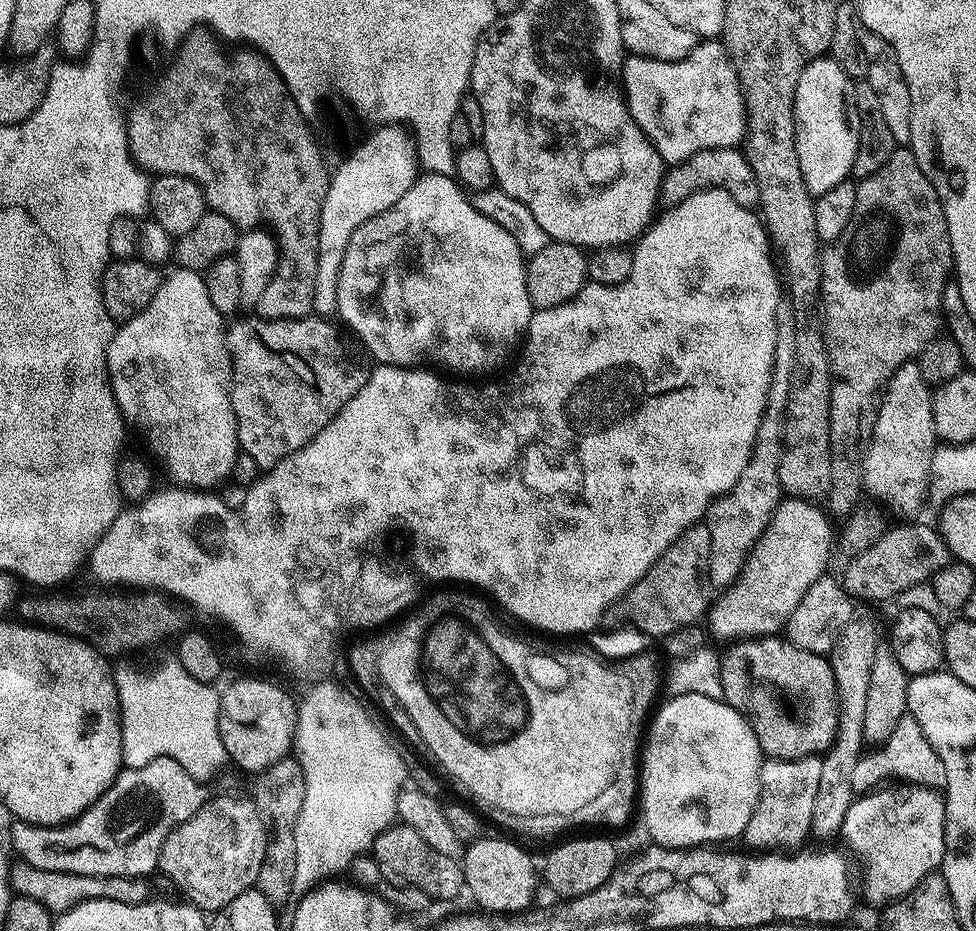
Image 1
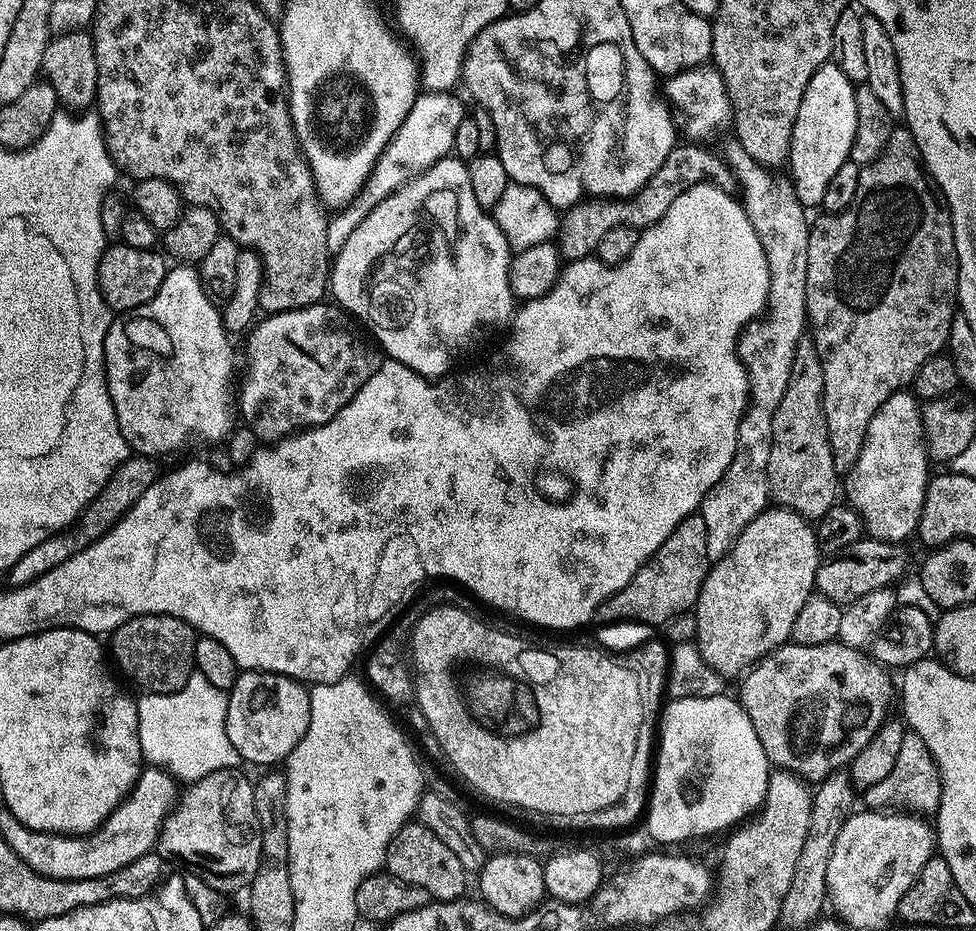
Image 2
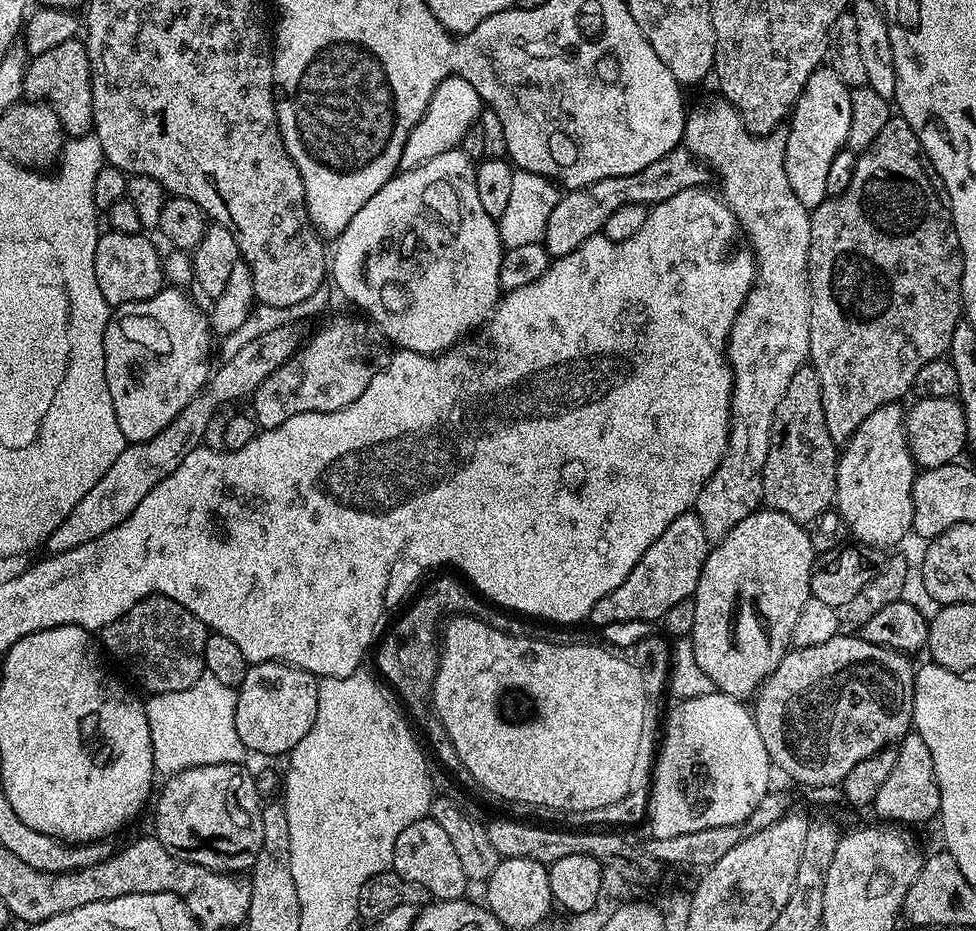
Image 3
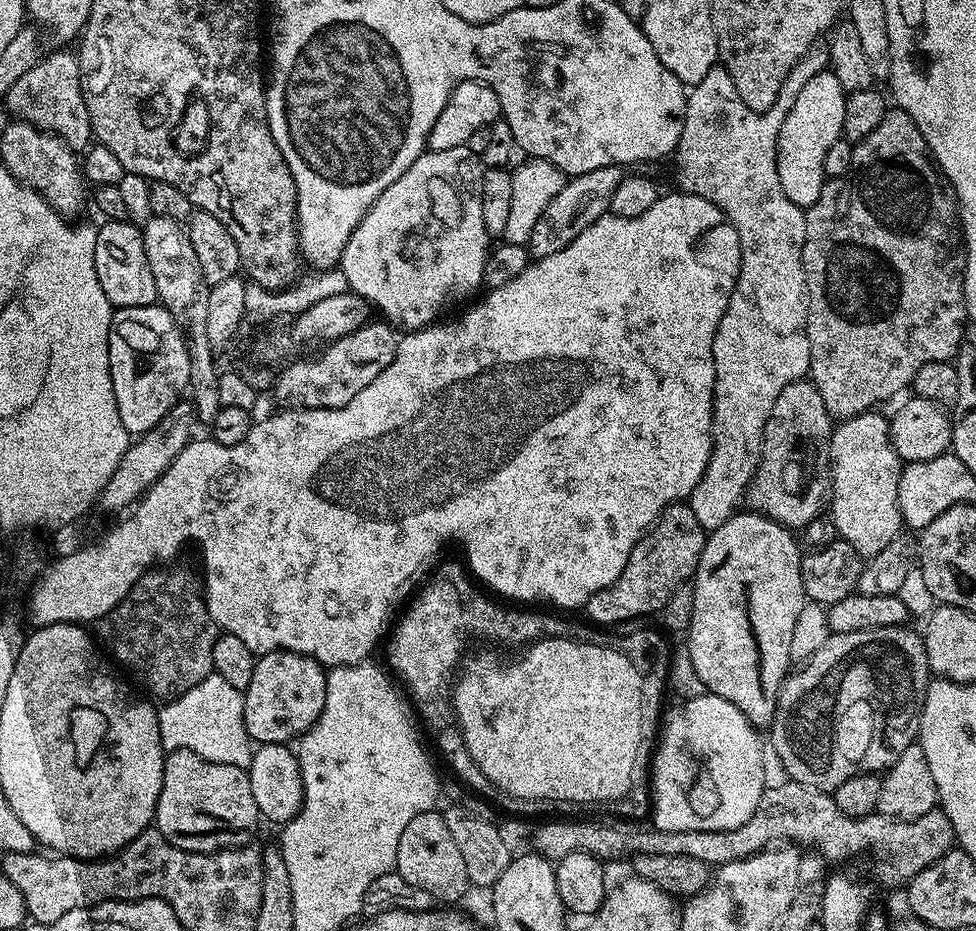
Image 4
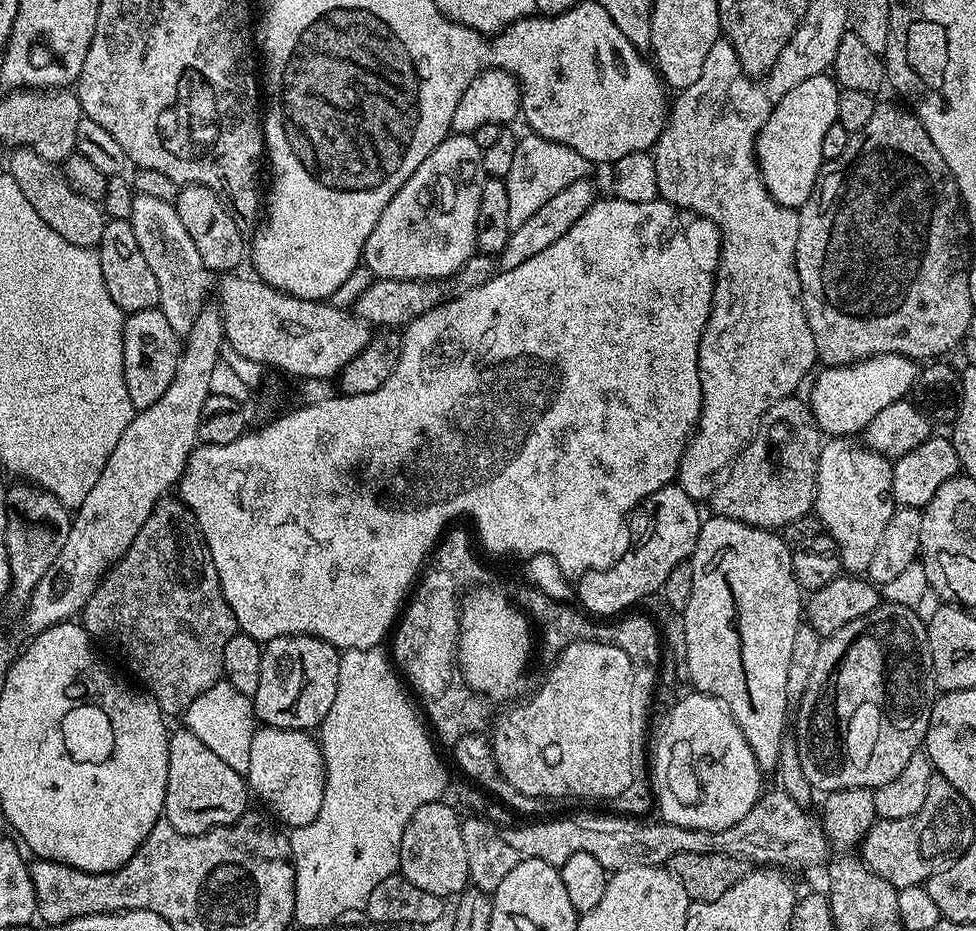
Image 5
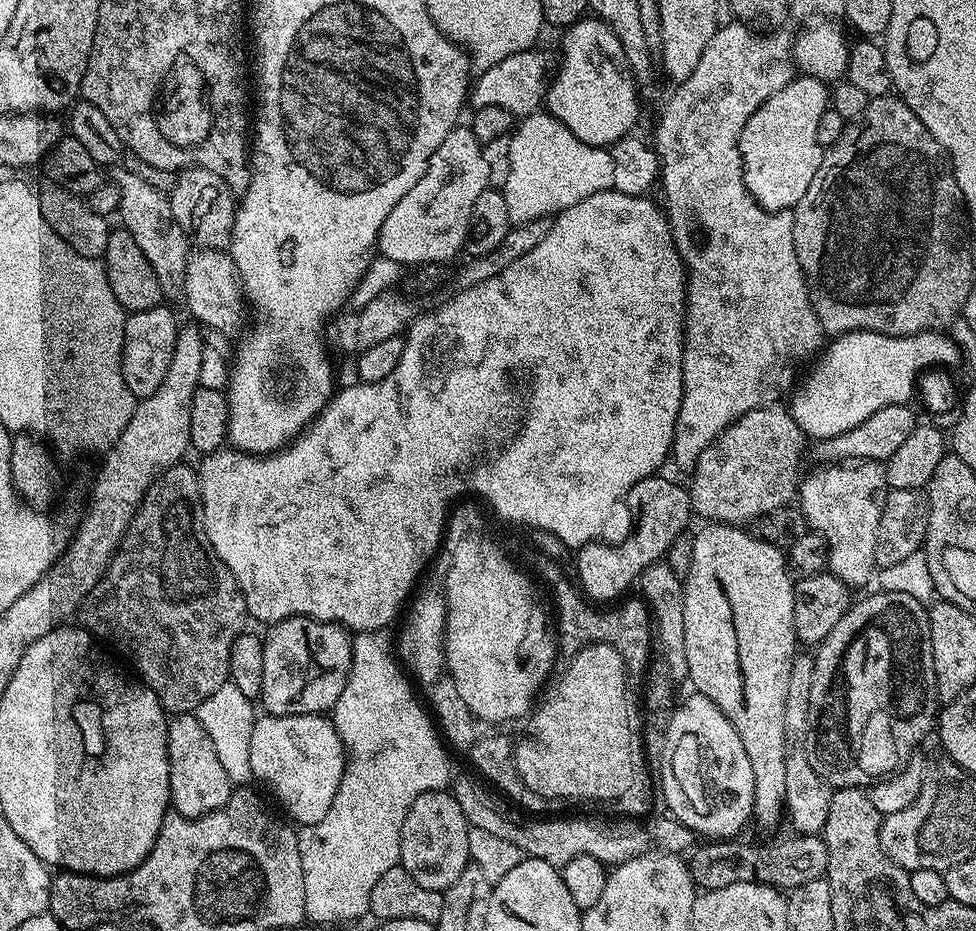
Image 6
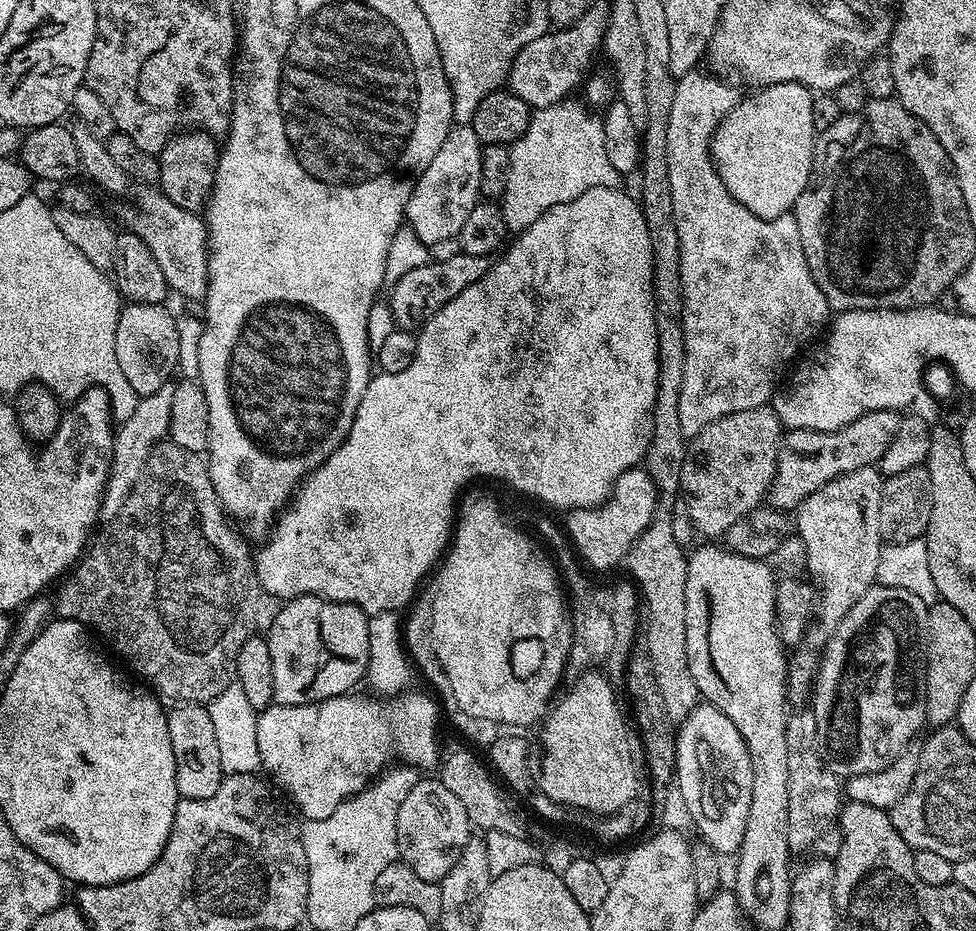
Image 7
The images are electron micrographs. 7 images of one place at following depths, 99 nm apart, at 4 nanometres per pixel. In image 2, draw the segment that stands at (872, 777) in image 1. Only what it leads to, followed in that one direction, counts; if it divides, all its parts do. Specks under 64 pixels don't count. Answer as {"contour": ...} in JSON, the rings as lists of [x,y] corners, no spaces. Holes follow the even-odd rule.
{"contour":[[[905,731],[902,747],[894,767],[882,782],[874,782],[874,786],[863,789],[862,804],[868,810],[909,810],[922,814],[935,813],[942,798],[942,778],[938,766],[934,762],[934,754],[930,754],[930,746],[918,738],[914,731]]]}

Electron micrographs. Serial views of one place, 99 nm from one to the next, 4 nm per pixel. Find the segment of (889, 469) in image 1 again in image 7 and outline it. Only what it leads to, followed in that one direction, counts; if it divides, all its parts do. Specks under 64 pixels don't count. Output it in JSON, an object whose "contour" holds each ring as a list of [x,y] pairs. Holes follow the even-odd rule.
{"contour":[[[875,467],[842,474],[814,490],[794,512],[794,532],[805,542],[808,572],[818,585],[818,624],[830,634],[846,618],[850,606],[876,584],[882,541],[878,506],[884,480]]]}

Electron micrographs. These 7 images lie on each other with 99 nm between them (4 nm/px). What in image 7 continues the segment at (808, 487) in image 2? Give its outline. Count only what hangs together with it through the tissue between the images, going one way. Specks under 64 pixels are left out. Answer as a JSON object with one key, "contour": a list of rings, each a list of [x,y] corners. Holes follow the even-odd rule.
{"contour":[[[763,404],[757,408],[750,410],[738,410],[734,414],[726,414],[722,418],[718,418],[718,422],[710,422],[710,426],[706,426],[698,433],[691,437],[690,447],[688,448],[688,457],[684,459],[682,466],[682,474],[680,475],[680,486],[682,489],[682,500],[684,496],[684,504],[688,507],[688,516],[692,519],[692,524],[698,531],[704,535],[704,538],[720,538],[723,537],[726,530],[730,530],[730,526],[734,526],[734,522],[738,522],[738,518],[742,518],[746,514],[750,514],[750,510],[761,507],[765,503],[768,491],[772,485],[772,479],[776,473],[776,459],[780,453],[780,441],[782,439],[782,425],[778,414],[768,404]]]}

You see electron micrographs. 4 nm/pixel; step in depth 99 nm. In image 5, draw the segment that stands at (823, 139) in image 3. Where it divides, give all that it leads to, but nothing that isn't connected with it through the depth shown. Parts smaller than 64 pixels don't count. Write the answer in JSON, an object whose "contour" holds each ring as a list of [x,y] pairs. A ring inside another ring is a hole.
{"contour":[[[831,75],[806,78],[806,82],[798,82],[798,86],[794,86],[794,90],[782,98],[782,102],[772,106],[771,114],[756,136],[756,165],[760,168],[760,176],[768,193],[782,206],[799,210],[806,198],[810,198],[825,163],[822,158],[822,138],[826,130],[830,130],[830,126],[836,123],[840,94],[841,89]]]}

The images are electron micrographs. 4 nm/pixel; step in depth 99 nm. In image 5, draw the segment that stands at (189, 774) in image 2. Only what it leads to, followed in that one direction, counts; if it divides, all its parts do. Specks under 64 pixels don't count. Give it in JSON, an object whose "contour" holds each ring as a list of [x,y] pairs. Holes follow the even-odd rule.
{"contour":[[[221,678],[206,694],[198,694],[194,702],[182,713],[183,723],[189,732],[200,739],[202,746],[210,746],[230,770],[247,774],[250,770],[250,741],[254,739],[258,727],[256,709],[252,706],[252,698],[234,690],[227,680]]]}

